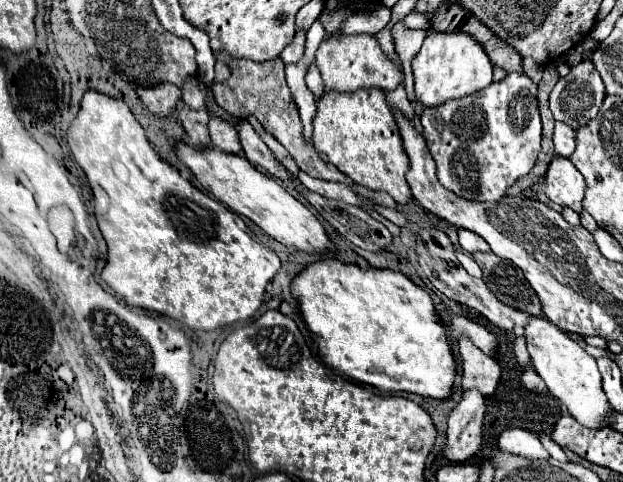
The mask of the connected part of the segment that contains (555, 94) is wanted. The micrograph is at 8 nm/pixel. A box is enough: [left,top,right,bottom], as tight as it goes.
[549,60,605,130]

